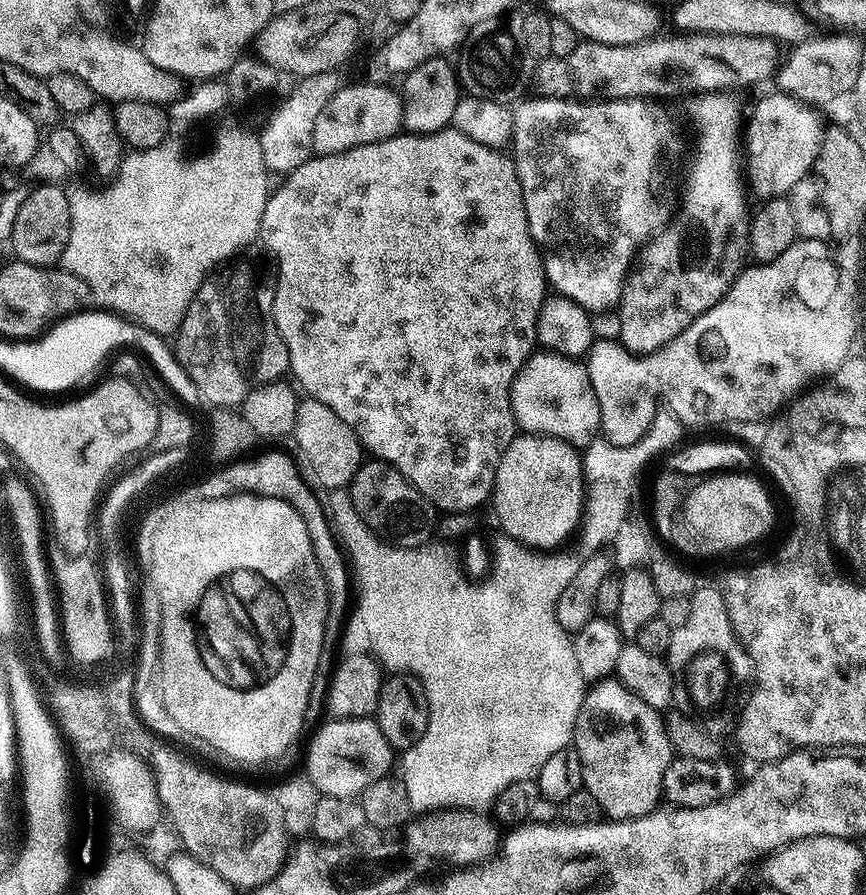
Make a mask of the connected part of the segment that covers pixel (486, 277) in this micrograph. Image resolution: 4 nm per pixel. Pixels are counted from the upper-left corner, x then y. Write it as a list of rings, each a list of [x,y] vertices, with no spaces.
[[[449,126],[443,132],[431,132],[425,136],[419,134],[392,136],[389,140],[379,140],[373,144],[363,144],[354,150],[346,150],[342,154],[330,154],[329,156],[313,155],[311,159],[305,161],[304,164],[298,166],[294,171],[289,172],[279,182],[281,184],[277,188],[275,185],[271,189],[266,206],[262,210],[258,240],[259,243],[262,242],[268,247],[269,253],[267,252],[267,255],[269,257],[272,255],[276,259],[276,268],[274,264],[276,293],[274,294],[274,302],[272,303],[272,317],[278,326],[278,334],[282,338],[282,342],[286,342],[288,367],[291,375],[293,377],[296,375],[297,381],[295,380],[295,383],[301,389],[304,387],[308,391],[305,393],[311,399],[318,402],[326,402],[326,406],[330,406],[330,410],[334,410],[334,414],[338,414],[338,418],[342,418],[342,422],[346,422],[346,426],[350,426],[350,430],[354,430],[354,434],[360,439],[360,443],[364,445],[365,453],[371,454],[377,460],[383,460],[386,464],[393,464],[441,513],[475,513],[477,511],[475,508],[479,504],[487,505],[489,503],[492,495],[492,487],[494,486],[494,478],[496,477],[496,467],[500,461],[500,454],[506,446],[510,446],[512,439],[518,435],[516,419],[512,413],[512,403],[510,402],[510,390],[512,389],[512,383],[518,374],[518,370],[527,362],[529,356],[532,355],[534,349],[537,347],[536,323],[538,322],[540,308],[546,299],[544,261],[542,259],[542,253],[537,248],[536,243],[532,241],[532,235],[528,229],[526,206],[524,205],[524,191],[520,188],[520,179],[516,173],[515,164],[512,163],[511,159],[501,149],[482,145],[480,142],[468,138],[466,134],[462,134],[452,126]]]

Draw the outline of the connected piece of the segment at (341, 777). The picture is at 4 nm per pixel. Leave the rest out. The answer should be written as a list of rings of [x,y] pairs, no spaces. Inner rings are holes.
[[[328,718],[328,721],[326,720],[315,729],[317,732],[313,734],[312,741],[308,746],[306,745],[306,751],[302,757],[303,771],[320,796],[359,798],[366,790],[366,786],[370,786],[370,782],[389,775],[393,771],[392,743],[376,725],[375,719]]]

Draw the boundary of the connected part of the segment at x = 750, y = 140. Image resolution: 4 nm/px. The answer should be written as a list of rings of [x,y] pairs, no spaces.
[[[773,91],[773,96],[764,96],[752,108],[752,117],[746,120],[746,180],[750,192],[757,201],[772,200],[775,196],[787,196],[794,185],[805,179],[807,172],[813,171],[816,155],[826,131],[826,120],[819,116],[811,104],[803,104],[796,96]]]

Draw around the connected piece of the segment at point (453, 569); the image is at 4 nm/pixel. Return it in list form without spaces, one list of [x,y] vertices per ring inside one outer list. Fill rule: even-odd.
[[[318,488],[315,489],[318,502],[322,502],[322,510],[326,514],[326,522],[330,522],[332,536],[340,544],[344,559],[350,565],[350,579],[354,585],[354,608],[360,611],[360,620],[364,623],[364,632],[368,635],[367,647],[378,657],[385,669],[395,670],[400,674],[416,676],[422,682],[428,699],[428,725],[426,734],[418,738],[410,747],[403,749],[404,773],[402,779],[406,786],[406,794],[410,797],[413,813],[423,814],[445,808],[471,808],[473,810],[488,810],[495,805],[498,794],[506,790],[506,786],[514,786],[514,782],[531,780],[539,774],[542,766],[558,750],[569,747],[573,743],[578,722],[578,710],[584,701],[586,681],[578,668],[574,654],[573,637],[561,628],[556,617],[558,598],[562,598],[562,590],[570,586],[570,578],[578,570],[580,560],[572,557],[565,550],[553,554],[548,550],[537,550],[519,544],[517,540],[503,534],[497,535],[497,540],[490,544],[490,573],[492,580],[484,580],[481,584],[471,584],[467,580],[462,567],[462,556],[456,552],[451,543],[429,542],[419,544],[416,548],[399,548],[397,544],[389,544],[383,536],[377,534],[370,525],[358,514],[352,501],[352,493],[348,488]]]

